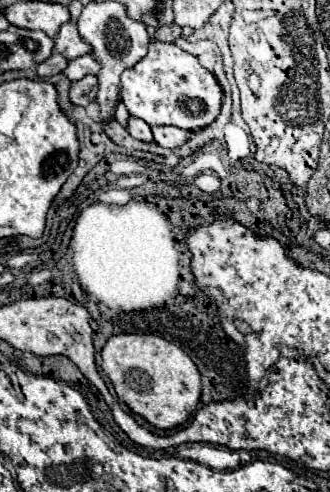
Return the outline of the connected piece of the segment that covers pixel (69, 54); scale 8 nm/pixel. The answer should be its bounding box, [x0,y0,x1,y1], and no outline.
[54,21,88,61]

